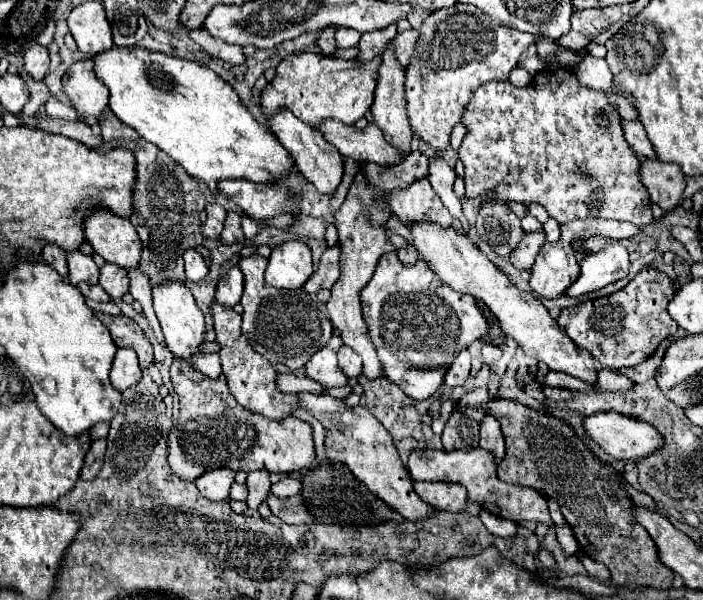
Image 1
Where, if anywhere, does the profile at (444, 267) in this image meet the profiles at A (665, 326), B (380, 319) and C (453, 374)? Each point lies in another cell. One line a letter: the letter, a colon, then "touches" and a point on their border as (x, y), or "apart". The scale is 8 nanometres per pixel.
A: touches (574, 343)
B: touches (446, 283)
C: apart

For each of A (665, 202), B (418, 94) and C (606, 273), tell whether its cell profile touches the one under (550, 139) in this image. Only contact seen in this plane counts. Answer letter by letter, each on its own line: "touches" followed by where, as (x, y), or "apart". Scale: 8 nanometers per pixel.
A: touches (642, 183)
B: touches (476, 91)
C: apart

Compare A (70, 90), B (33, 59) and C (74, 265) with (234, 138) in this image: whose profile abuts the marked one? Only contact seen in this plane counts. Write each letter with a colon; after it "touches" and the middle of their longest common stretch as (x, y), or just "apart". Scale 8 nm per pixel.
A: touches (100, 82)
B: apart
C: apart

